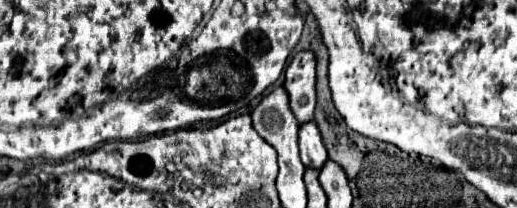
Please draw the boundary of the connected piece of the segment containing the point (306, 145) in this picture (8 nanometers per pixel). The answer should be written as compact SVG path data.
M314 121L300 125L300 159L306 167L316 167L316 169L320 169L328 159L326 147L318 133L318 125Z

